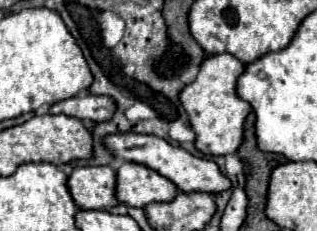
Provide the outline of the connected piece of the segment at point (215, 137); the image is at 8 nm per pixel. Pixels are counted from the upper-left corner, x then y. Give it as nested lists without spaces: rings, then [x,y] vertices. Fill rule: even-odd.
[[[231,54],[205,56],[195,80],[179,92],[179,100],[195,132],[195,146],[203,154],[209,156],[233,154],[243,142],[243,122],[251,110],[251,106],[245,100],[241,100],[235,92],[235,82],[243,68],[245,68],[243,62],[239,62]]]

